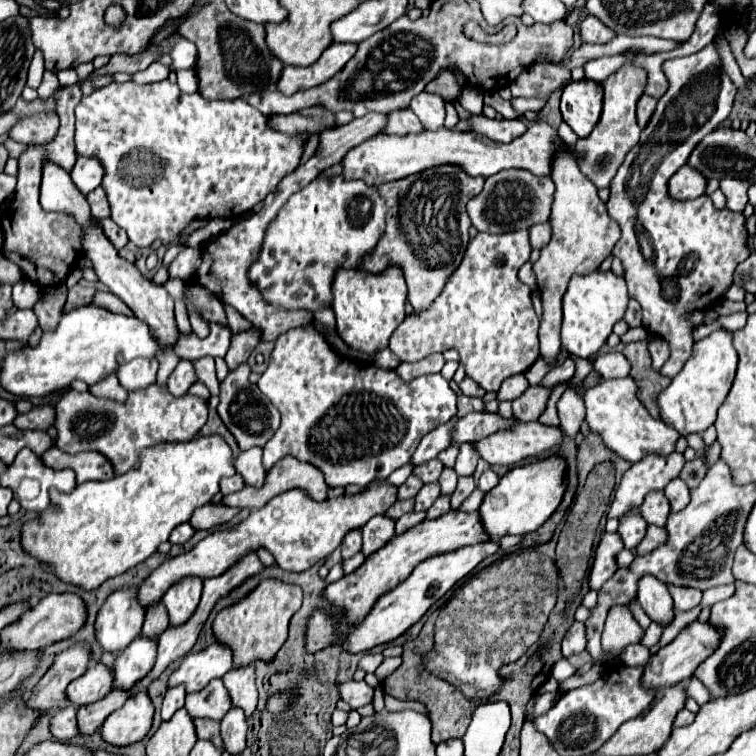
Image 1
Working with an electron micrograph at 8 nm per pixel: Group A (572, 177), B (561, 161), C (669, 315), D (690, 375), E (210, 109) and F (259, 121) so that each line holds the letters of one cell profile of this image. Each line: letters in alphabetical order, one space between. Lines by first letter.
A B
C
D
E F

